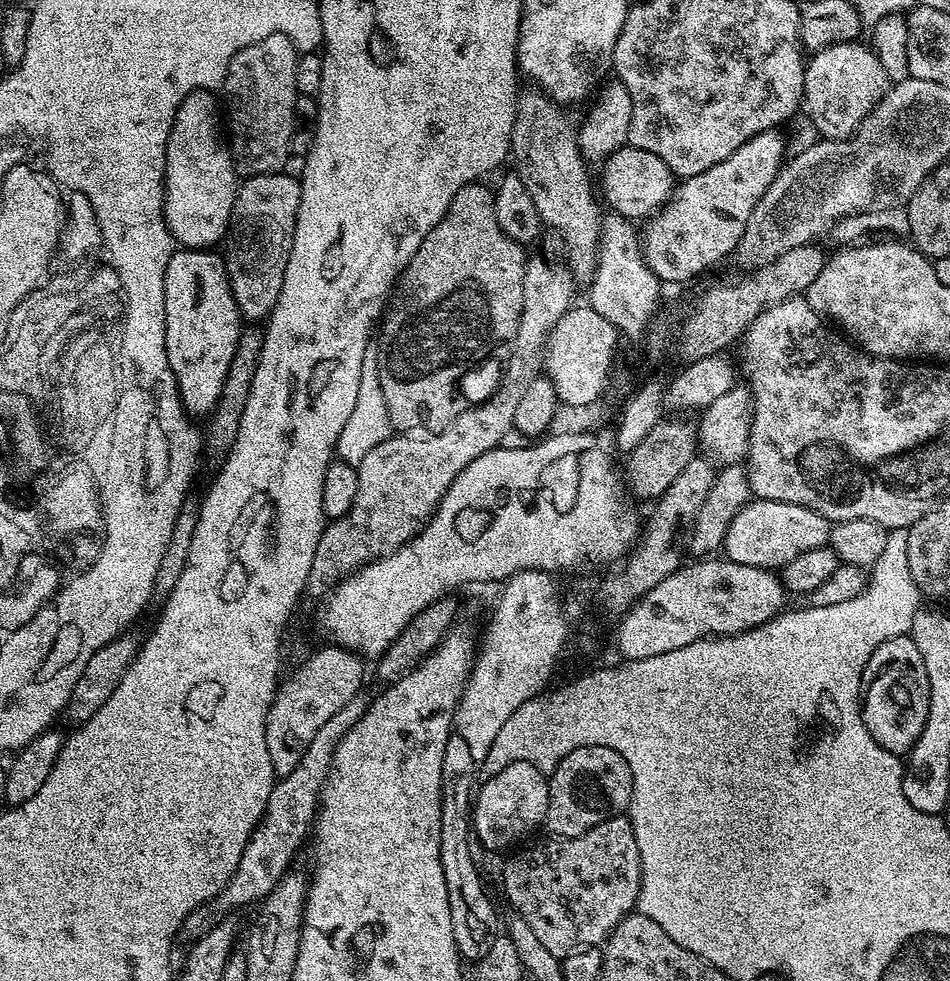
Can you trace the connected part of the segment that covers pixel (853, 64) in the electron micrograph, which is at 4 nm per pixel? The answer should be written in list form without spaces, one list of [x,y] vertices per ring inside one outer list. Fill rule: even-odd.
[[[867,43],[831,44],[813,52],[804,65],[804,103],[807,123],[825,140],[845,140],[855,132],[890,87],[886,70]]]

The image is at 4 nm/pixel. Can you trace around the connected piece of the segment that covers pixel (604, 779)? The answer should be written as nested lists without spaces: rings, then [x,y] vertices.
[[[582,746],[566,754],[558,762],[558,766],[547,777],[549,786],[549,806],[543,820],[543,827],[549,828],[553,837],[574,838],[586,834],[594,826],[606,822],[610,818],[627,813],[632,803],[632,775],[630,766],[618,750],[610,750],[606,746]]]

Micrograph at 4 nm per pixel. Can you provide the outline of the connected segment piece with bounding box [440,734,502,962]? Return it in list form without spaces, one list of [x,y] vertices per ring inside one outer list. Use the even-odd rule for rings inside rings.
[[[451,735],[446,738],[446,750],[442,750],[442,790],[440,791],[440,861],[442,862],[442,874],[446,878],[446,898],[450,902],[450,926],[454,930],[454,942],[456,948],[465,961],[475,962],[494,946],[496,939],[502,934],[502,916],[492,905],[488,892],[484,889],[484,880],[472,861],[473,840],[473,800],[474,786],[476,780],[476,768],[478,772],[478,761],[474,754],[470,754],[470,746],[466,746],[466,738]]]

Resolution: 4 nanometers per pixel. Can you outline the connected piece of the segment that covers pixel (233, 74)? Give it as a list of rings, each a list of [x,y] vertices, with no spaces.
[[[275,32],[234,54],[226,70],[222,85],[224,100],[228,103],[226,128],[232,131],[230,151],[232,164],[241,177],[261,176],[267,172],[278,172],[285,167],[292,152],[292,131],[296,129],[296,61],[298,53],[294,42],[286,34]]]

